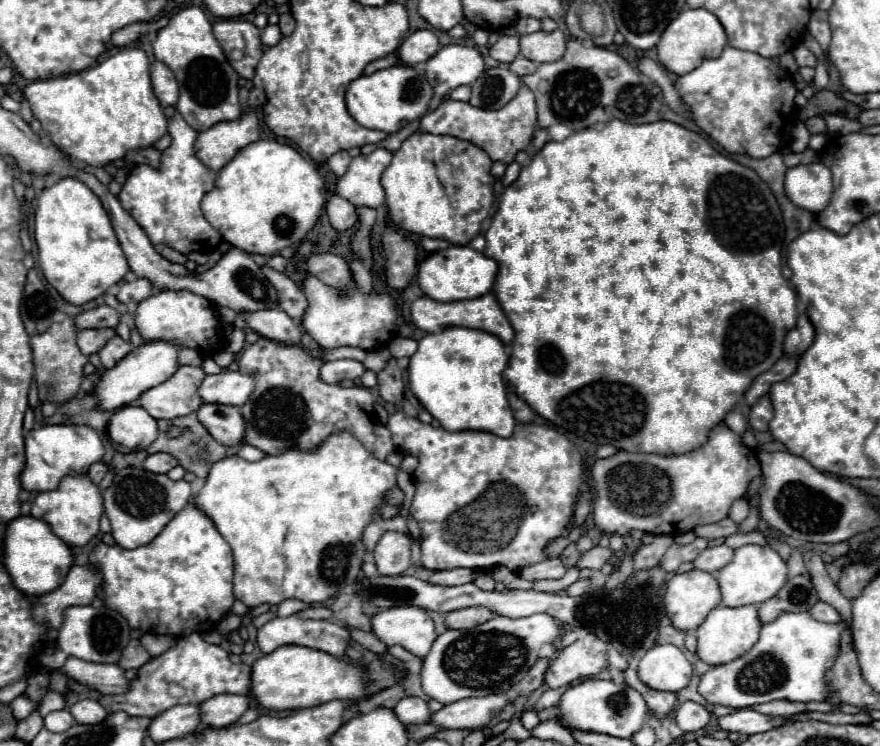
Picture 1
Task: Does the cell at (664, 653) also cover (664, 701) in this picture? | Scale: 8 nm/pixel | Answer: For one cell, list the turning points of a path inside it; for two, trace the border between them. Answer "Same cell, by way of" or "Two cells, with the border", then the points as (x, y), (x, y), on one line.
Two cells, with the border (636, 668), (638, 677), (641, 679), (641, 682), (649, 686), (649, 688), (653, 688), (653, 690), (669, 691), (679, 694)

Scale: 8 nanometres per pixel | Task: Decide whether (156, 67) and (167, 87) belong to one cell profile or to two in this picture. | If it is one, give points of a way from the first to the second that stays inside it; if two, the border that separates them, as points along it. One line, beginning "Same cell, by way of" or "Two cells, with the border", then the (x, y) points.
Same cell, by way of (158, 78)

